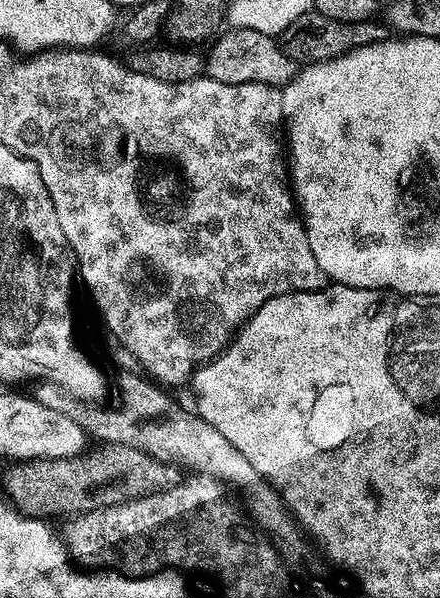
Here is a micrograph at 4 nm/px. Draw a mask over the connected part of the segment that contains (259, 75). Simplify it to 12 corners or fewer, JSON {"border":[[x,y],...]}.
{"border":[[224,29],[205,54],[221,84],[284,87],[297,63],[274,37]]}

